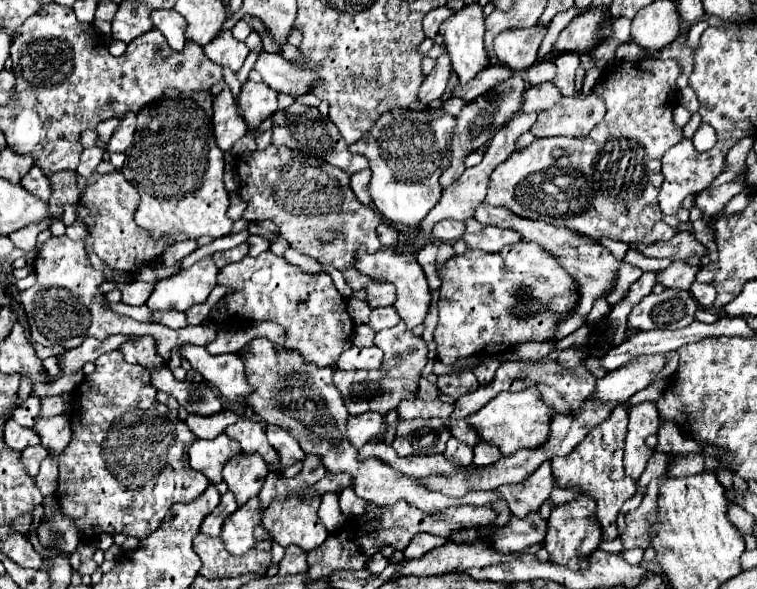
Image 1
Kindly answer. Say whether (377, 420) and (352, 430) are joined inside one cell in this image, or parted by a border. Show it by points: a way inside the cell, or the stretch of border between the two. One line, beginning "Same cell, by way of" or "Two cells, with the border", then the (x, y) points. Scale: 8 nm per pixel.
Same cell, by way of (365, 427)

